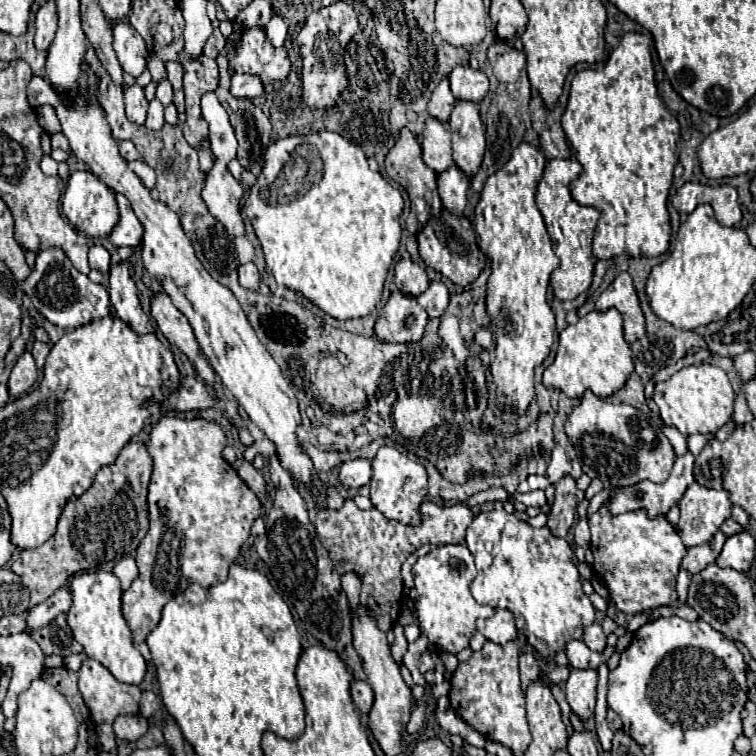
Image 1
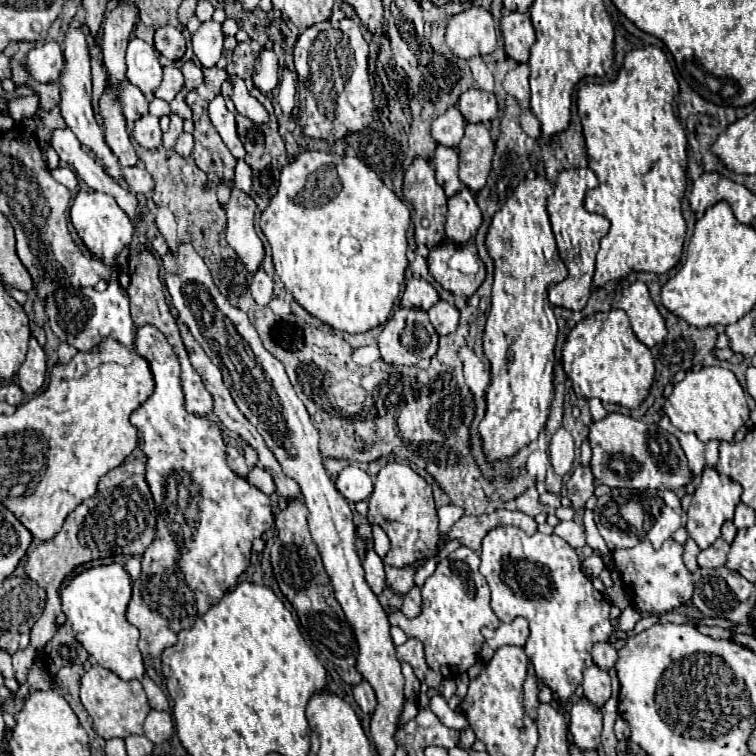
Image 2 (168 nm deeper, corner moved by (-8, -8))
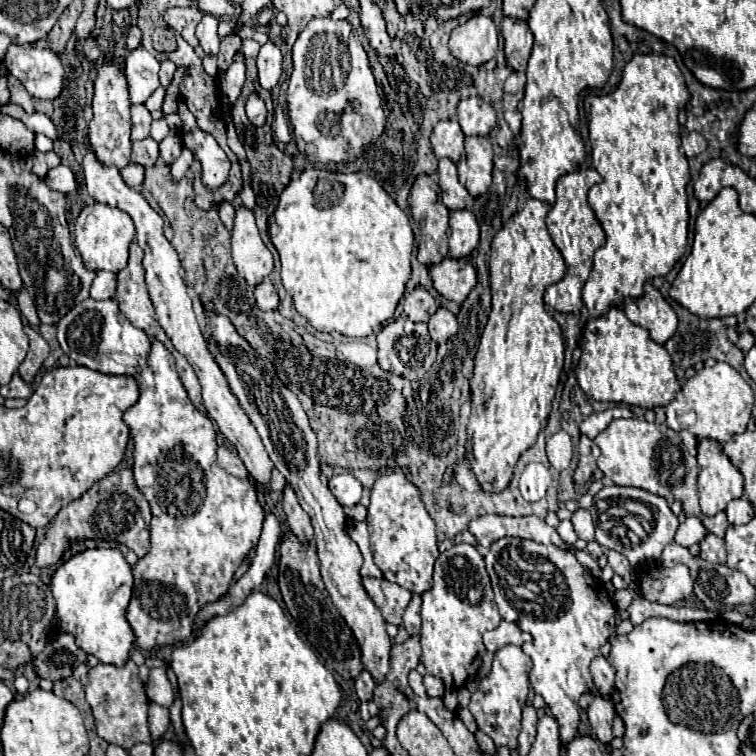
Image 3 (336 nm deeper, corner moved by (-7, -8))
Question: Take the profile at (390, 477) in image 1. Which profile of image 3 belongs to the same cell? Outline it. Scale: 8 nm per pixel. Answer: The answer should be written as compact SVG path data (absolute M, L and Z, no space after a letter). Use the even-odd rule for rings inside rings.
M401 471L381 475L375 481L371 489L371 505L367 509L367 525L373 561L383 571L383 577L417 595L429 591L433 563L439 557L435 523L423 507L419 489L409 483Z

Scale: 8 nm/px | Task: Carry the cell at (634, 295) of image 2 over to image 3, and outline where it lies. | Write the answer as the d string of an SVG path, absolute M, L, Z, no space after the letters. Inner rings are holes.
M651 281L645 283L643 297L625 301L623 311L633 323L645 327L657 343L667 343L667 339L677 331L677 313Z

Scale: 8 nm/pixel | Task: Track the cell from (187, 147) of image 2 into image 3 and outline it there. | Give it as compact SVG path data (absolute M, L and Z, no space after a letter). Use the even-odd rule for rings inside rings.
M183 151L181 157L171 165L171 177L173 177L173 181L181 181L187 175L187 169L189 169L191 161L193 161L191 151Z

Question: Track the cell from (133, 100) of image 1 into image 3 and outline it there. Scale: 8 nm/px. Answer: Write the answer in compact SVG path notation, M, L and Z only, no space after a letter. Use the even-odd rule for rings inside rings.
M151 137L133 143L131 163L137 163L137 165L143 165L143 167L151 167L157 159L159 159L159 147Z

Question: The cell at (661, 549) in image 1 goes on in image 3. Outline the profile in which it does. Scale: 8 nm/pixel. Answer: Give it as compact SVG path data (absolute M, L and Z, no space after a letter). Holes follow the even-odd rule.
M675 565L673 569L655 567L653 571L639 577L639 585L645 599L663 605L677 605L679 601L693 595L693 583L685 565Z

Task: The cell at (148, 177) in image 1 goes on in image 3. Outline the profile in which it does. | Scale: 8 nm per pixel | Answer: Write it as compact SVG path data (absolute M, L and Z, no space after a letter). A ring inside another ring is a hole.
M129 163L127 167L121 169L121 177L123 181L129 185L129 187L139 187L143 183L143 177L145 175L145 169L143 167L137 167L135 163Z

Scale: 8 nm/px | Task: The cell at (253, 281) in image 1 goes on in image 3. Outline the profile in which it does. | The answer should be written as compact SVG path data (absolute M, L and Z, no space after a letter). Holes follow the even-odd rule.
M265 279L261 285L255 287L255 299L257 299L257 307L261 311L275 311L279 305L277 291L269 279Z

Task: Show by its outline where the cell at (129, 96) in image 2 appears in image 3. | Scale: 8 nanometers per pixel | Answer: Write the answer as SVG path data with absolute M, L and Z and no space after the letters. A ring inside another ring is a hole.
M133 105L133 107L131 107L131 121L133 121L131 141L141 141L141 139L149 137L151 113L147 111L145 105Z

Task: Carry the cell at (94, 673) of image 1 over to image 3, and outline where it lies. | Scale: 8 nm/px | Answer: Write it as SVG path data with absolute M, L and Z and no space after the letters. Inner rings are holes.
M129 659L129 663L117 667L99 663L89 669L89 685L85 687L87 703L95 715L97 735L107 743L115 743L123 749L131 749L135 743L153 743L147 727L147 695L139 679L139 667Z

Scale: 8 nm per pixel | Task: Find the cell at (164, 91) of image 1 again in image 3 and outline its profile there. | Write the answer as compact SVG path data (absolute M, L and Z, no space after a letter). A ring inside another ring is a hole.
M171 131L161 143L159 143L159 151L161 151L161 159L171 165L179 155L181 155L181 139L177 139L177 133Z

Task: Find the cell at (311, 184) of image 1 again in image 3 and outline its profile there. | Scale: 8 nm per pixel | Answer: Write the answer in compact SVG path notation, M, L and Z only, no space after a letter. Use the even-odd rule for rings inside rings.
M307 169L301 175L293 177L289 187L285 187L285 191L279 197L279 205L275 209L275 213L269 219L269 237L271 243L275 245L275 249L279 251L281 257L281 281L283 287L287 289L287 293L293 297L293 303L297 307L297 311L317 329L317 331L325 331L325 333L341 333L347 337L367 337L371 335L375 329L379 329L395 311L399 299L403 297L405 285L411 277L411 253L413 253L413 229L409 225L407 215L397 207L397 203L385 193L385 189L369 175L365 173L337 173L337 171L321 171L321 169Z

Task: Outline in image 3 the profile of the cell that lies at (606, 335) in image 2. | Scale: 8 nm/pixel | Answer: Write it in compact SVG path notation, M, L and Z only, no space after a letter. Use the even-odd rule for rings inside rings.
M611 307L607 315L587 321L581 337L581 359L575 373L587 397L643 409L667 407L681 389L667 349L655 343L647 329L631 323L619 307Z

